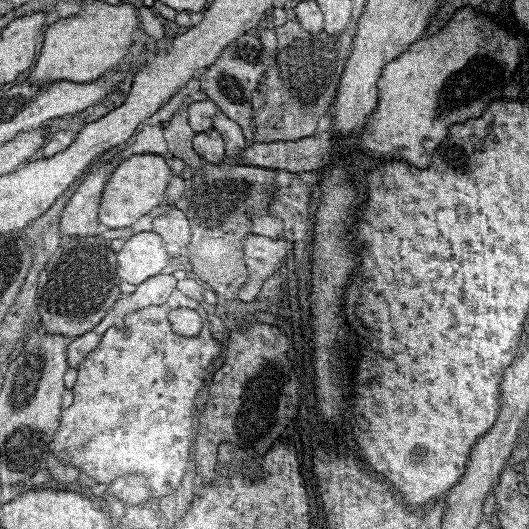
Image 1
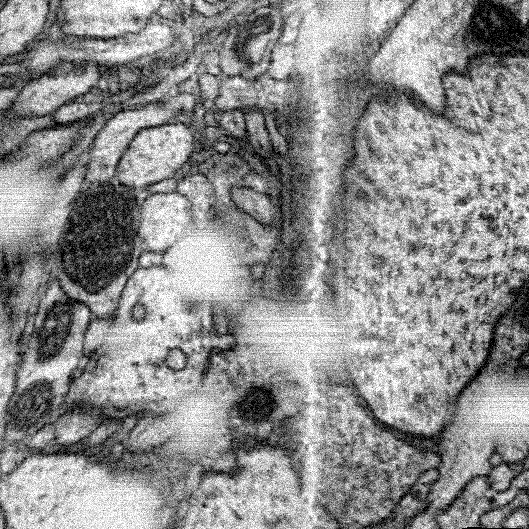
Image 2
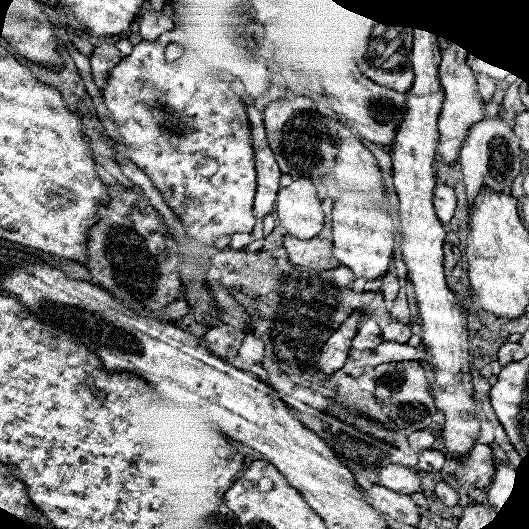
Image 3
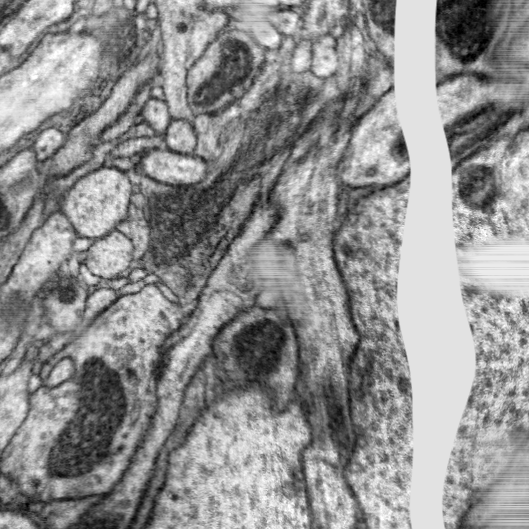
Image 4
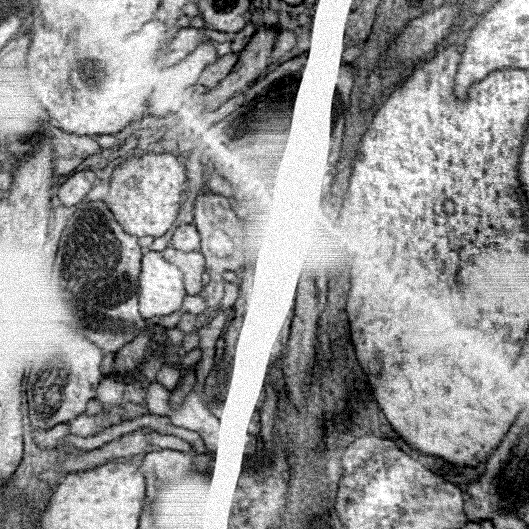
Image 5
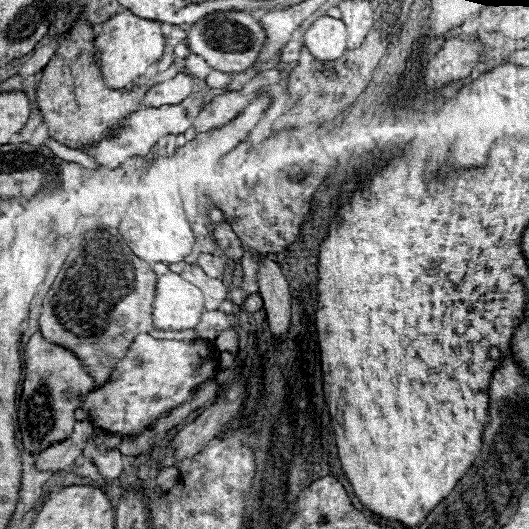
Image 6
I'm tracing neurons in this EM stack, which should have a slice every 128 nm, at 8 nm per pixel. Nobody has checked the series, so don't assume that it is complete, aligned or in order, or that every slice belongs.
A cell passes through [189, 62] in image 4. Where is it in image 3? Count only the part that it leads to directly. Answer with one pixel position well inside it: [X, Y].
[390, 352]

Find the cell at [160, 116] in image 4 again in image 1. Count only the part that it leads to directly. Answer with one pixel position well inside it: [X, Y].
[201, 113]

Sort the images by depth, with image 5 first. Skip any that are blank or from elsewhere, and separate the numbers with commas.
5, 6, 2, 1, 3, 4

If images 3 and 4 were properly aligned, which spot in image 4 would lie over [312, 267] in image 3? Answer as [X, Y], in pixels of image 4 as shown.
[147, 228]

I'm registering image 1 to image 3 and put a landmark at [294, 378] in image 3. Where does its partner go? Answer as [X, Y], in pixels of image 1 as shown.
[285, 176]

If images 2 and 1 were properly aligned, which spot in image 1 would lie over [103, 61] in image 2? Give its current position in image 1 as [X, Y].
[89, 95]

